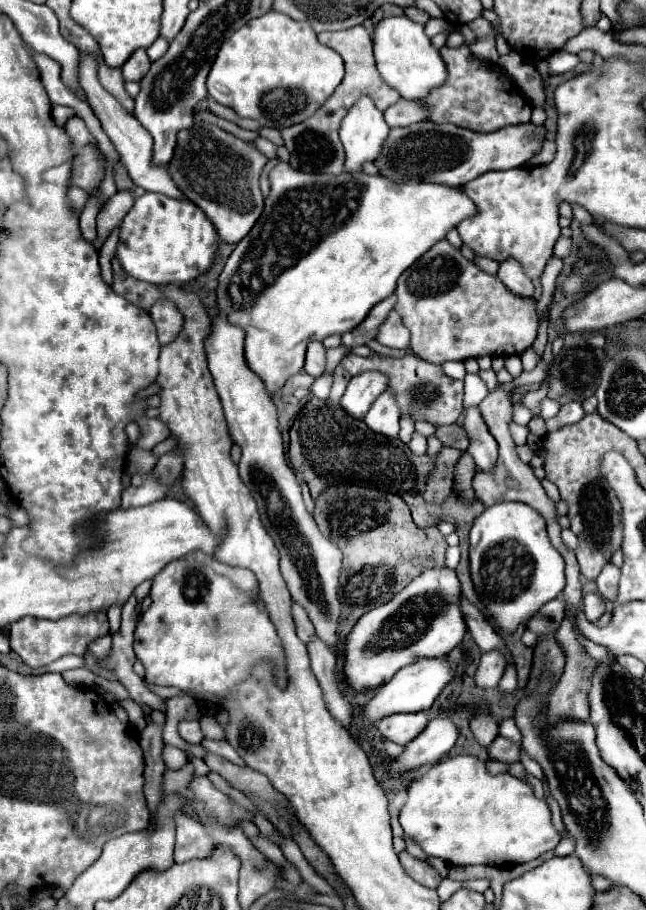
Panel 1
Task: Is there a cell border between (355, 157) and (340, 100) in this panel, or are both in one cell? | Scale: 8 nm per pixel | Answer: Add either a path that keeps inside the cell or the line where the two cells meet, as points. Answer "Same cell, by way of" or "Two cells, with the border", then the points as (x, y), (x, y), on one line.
Two cells, with the border (345, 169), (345, 150), (339, 137), (339, 129), (348, 110), (356, 103), (356, 100), (368, 95), (374, 101), (376, 108), (383, 113)

